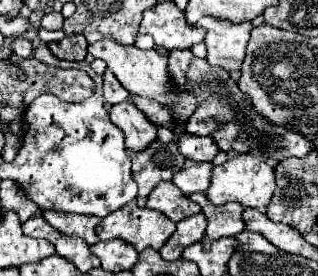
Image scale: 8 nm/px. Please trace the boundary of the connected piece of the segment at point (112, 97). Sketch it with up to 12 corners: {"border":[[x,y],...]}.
{"border":[[111,70],[103,74],[103,92],[109,104],[129,98]]}

